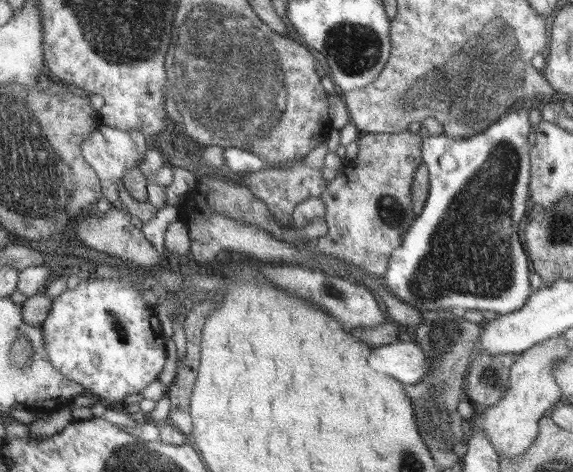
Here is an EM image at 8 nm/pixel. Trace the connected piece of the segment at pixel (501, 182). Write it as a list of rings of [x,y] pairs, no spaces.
[[[523,104],[522,107],[509,111],[503,119],[498,119],[497,123],[489,126],[489,131],[480,134],[467,136],[466,138],[453,138],[444,133],[436,136],[425,136],[424,139],[424,163],[427,165],[429,178],[431,179],[431,189],[428,199],[424,203],[416,221],[409,226],[408,233],[404,235],[404,241],[392,255],[388,262],[388,273],[383,275],[386,287],[402,301],[409,303],[412,307],[422,313],[427,311],[439,311],[456,308],[458,310],[492,311],[498,315],[509,314],[521,310],[527,297],[531,295],[531,283],[529,283],[529,257],[525,250],[524,243],[519,241],[519,225],[523,225],[523,217],[527,213],[527,201],[529,199],[529,188],[531,187],[532,172],[530,171],[530,146],[526,141],[526,136],[530,134],[531,125],[529,123],[529,108],[531,105]]]

